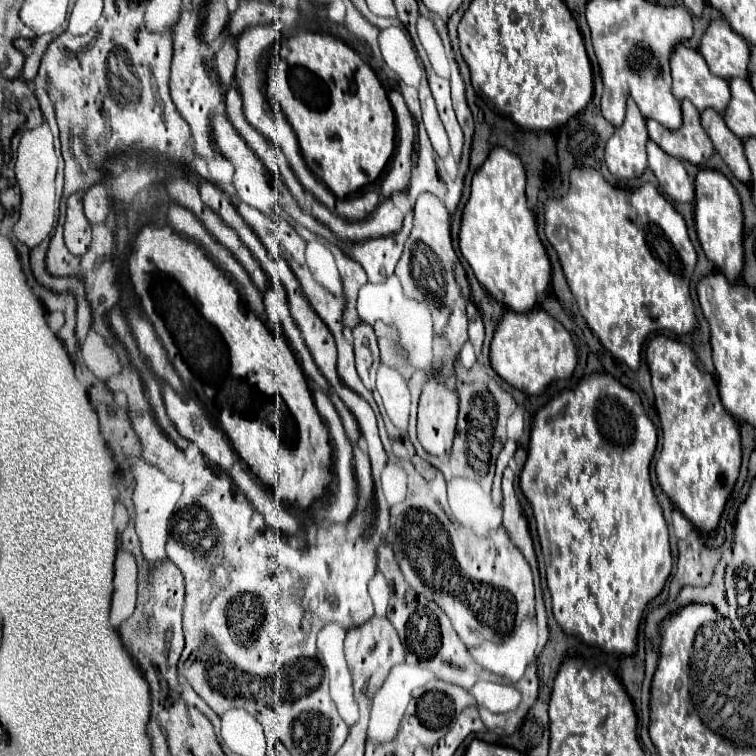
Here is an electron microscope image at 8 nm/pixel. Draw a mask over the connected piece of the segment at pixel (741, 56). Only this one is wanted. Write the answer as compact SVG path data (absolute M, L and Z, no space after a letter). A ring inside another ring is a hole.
M712 19L698 47L710 71L722 79L748 77L750 47L728 27L724 19Z

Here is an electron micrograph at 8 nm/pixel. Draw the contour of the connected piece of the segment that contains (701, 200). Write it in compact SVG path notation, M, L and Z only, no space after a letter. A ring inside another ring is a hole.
M702 169L696 175L696 199L694 199L694 221L696 233L702 243L706 257L726 275L730 283L736 283L744 265L742 247L742 205L732 183L718 171Z

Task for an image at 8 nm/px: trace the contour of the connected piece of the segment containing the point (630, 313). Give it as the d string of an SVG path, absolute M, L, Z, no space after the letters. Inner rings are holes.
M574 167L570 171L568 193L558 199L548 199L544 209L546 237L558 253L580 315L616 361L622 361L636 371L640 363L640 347L652 331L666 329L676 335L686 335L696 327L698 321L690 297L696 251L688 239L682 215L652 183L644 183L638 189L618 189L612 187L600 171Z

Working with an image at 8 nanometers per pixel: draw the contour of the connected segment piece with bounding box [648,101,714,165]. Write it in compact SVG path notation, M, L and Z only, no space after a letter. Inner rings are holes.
M682 101L682 113L684 123L680 129L668 131L656 121L648 121L648 135L668 155L702 165L712 157L714 145L700 125L700 113L690 101Z

